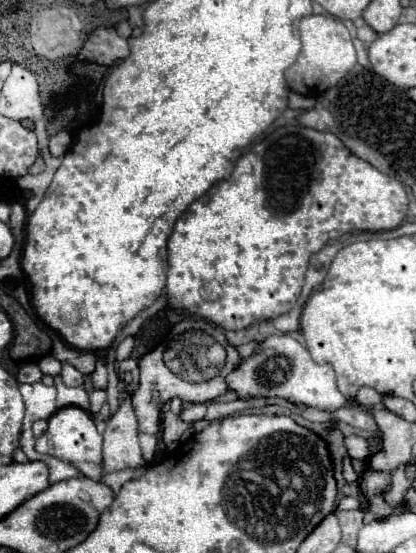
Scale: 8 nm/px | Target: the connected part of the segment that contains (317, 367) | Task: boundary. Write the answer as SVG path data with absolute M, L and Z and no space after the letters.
M287 334L269 336L265 342L257 346L249 358L241 360L241 364L225 378L227 388L237 394L237 398L283 398L291 404L303 404L317 410L333 412L345 406L347 398L337 388L337 378L331 364L313 362L309 350L299 344L295 338Z

